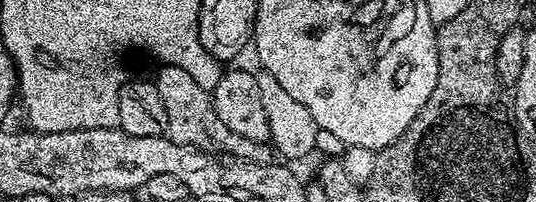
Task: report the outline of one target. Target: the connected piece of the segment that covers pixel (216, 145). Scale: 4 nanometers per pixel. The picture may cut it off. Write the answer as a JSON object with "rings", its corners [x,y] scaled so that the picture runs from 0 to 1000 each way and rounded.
{"rings":[[[306,322],[297,347],[299,356],[287,376],[287,406],[295,441],[295,480],[302,480],[302,520],[310,520],[312,683],[325,693],[332,718],[366,728],[371,748],[392,748],[412,767],[438,767],[440,782],[463,787],[468,807],[496,807],[509,782],[511,748],[500,708],[466,698],[459,678],[437,658],[437,639],[425,634],[416,599],[407,599],[407,559],[396,515],[394,465],[381,450],[377,421],[369,421],[369,401],[362,401],[362,381],[354,381],[354,361],[347,361],[347,342]]]}

